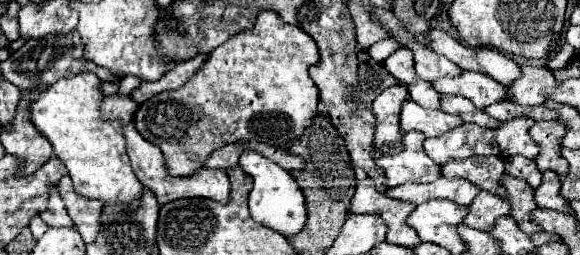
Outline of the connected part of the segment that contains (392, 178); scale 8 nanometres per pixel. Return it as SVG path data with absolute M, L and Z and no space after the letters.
M407 132L403 136L403 150L395 156L375 158L377 166L385 170L387 186L401 186L407 182L433 182L441 176L441 166L433 164L423 150L425 136L421 132Z

